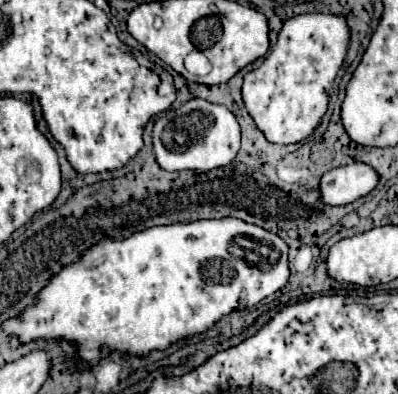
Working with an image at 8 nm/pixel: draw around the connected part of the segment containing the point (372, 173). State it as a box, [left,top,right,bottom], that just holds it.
[321,162,379,206]

